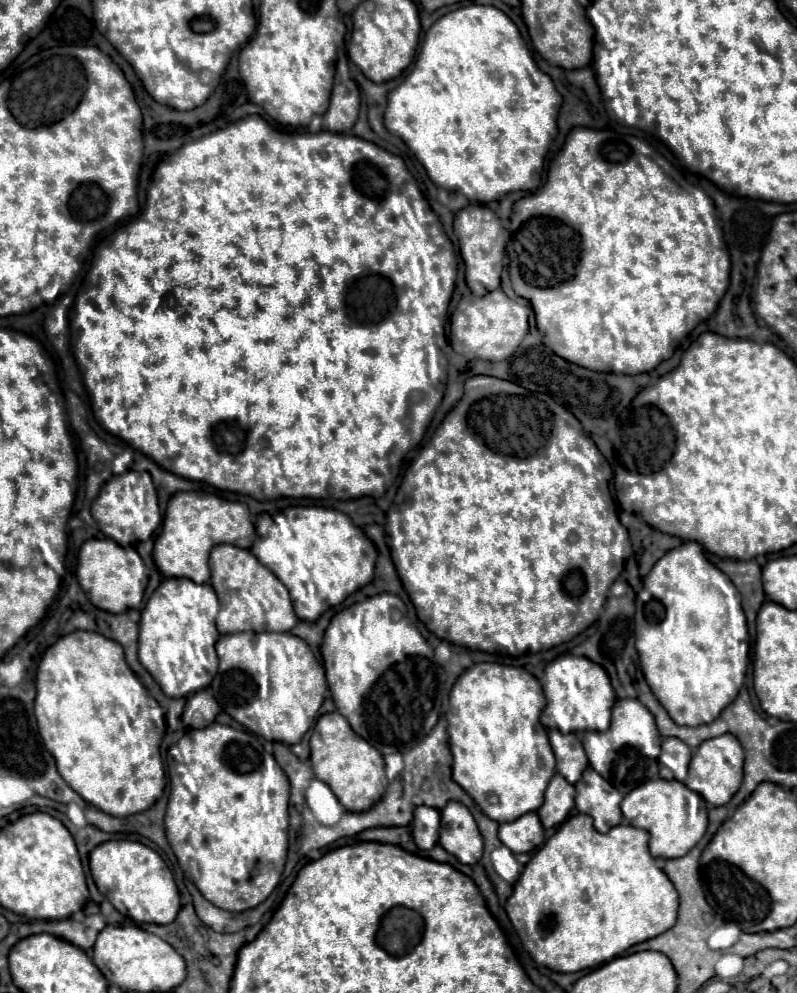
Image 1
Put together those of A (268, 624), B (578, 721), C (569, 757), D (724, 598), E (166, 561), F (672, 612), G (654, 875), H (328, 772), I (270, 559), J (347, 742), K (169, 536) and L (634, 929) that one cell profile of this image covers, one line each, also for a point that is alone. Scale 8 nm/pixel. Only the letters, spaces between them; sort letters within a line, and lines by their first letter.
A
B
C
D F
E K
G L
H J
I

